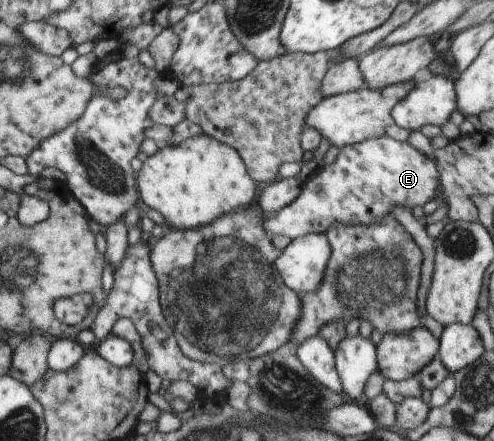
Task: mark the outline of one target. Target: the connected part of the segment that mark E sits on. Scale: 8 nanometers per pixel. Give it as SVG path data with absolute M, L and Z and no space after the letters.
M389 136L365 140L344 147L333 164L301 186L298 198L286 208L267 218L268 236L295 239L311 233L325 233L333 222L373 225L381 223L399 207L423 207L435 194L437 168L431 160L407 141L398 142Z

